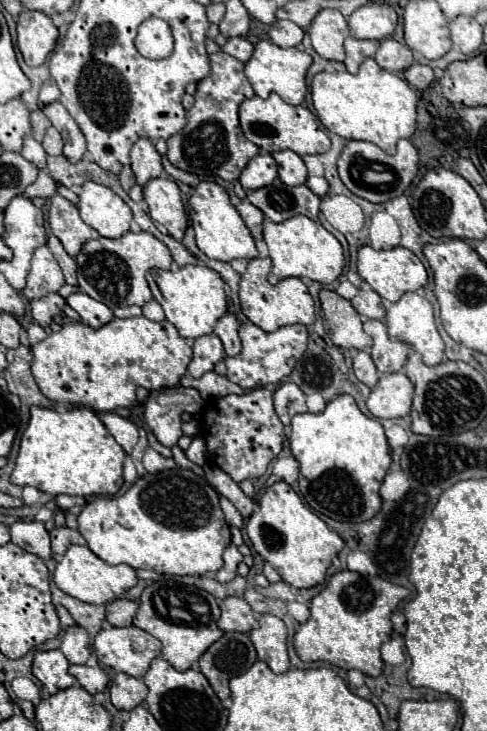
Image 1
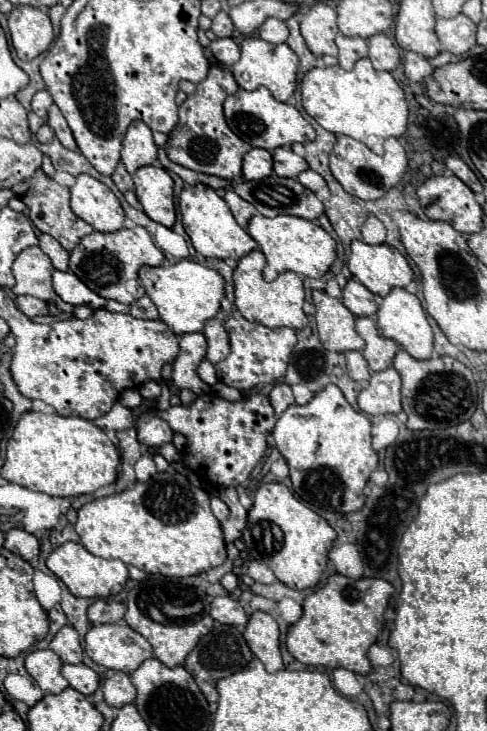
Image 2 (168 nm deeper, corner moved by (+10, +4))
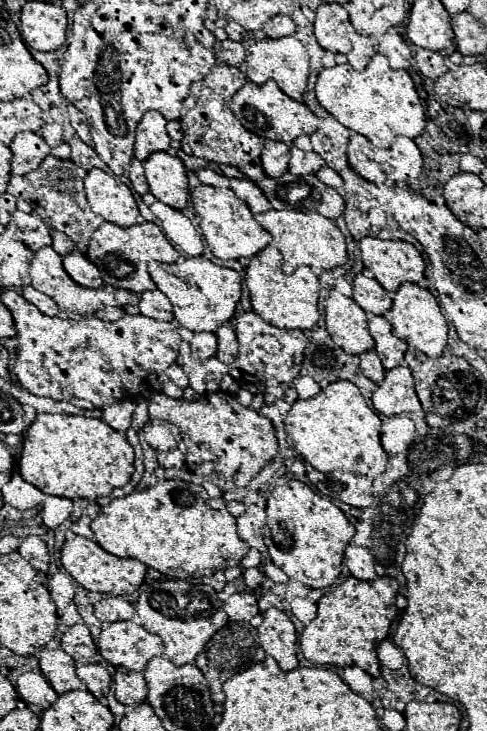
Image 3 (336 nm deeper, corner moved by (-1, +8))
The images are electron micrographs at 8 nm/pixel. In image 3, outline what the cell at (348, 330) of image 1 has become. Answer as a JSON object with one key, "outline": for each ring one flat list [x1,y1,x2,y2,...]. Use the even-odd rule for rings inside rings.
{"outline":[[331,291,327,295,325,321,331,339,345,353,363,353,375,347,367,331,367,313,351,297]]}

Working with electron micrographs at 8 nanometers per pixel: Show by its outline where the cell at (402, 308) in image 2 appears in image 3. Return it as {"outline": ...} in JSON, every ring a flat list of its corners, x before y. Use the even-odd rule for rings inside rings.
{"outline":[[403,283,393,295,389,323,393,331,397,333,397,337,409,343,409,347,419,349,429,357,443,355,445,345,447,345,447,319,441,311,437,311,437,305,427,289,421,289,415,283]]}

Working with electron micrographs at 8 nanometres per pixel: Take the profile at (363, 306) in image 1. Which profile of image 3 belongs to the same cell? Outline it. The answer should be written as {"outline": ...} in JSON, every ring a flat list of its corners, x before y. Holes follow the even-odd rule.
{"outline":[[369,273,355,275,353,299,363,311,367,311,371,315,383,315,391,307,391,299,389,299,387,291]]}

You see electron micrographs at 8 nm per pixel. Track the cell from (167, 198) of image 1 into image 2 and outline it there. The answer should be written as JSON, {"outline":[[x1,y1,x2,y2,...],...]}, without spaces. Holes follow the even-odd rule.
{"outline":[[146,165,140,167,134,175,136,197,144,207,144,213,164,227,172,227,176,221,174,209,174,181,166,169]]}

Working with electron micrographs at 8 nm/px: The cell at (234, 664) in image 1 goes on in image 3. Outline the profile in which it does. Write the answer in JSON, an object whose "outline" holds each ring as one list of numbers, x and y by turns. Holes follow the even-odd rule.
{"outline":[[229,621,229,623,223,625,219,631,215,631,215,635,211,635,211,639,205,643,203,651,197,655,197,667,203,671,203,675,205,675,207,681,209,681,213,701,215,701,215,703,223,703,223,701,225,701,225,695,223,695,223,689,221,689,223,683,225,683,231,675,235,675,235,673,251,667,253,663,263,661,265,657,267,657,267,653,263,651,263,647,261,647,261,643,259,643,257,631,255,631,249,623,245,623,245,621,241,621,241,623]]}

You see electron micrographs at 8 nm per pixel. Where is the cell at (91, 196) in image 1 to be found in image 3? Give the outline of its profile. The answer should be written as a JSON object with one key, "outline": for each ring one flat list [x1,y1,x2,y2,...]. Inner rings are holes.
{"outline":[[91,169,83,179,83,185,87,203,95,215,121,227,135,223,139,215,137,201,131,189,125,187,115,175,101,169]]}

